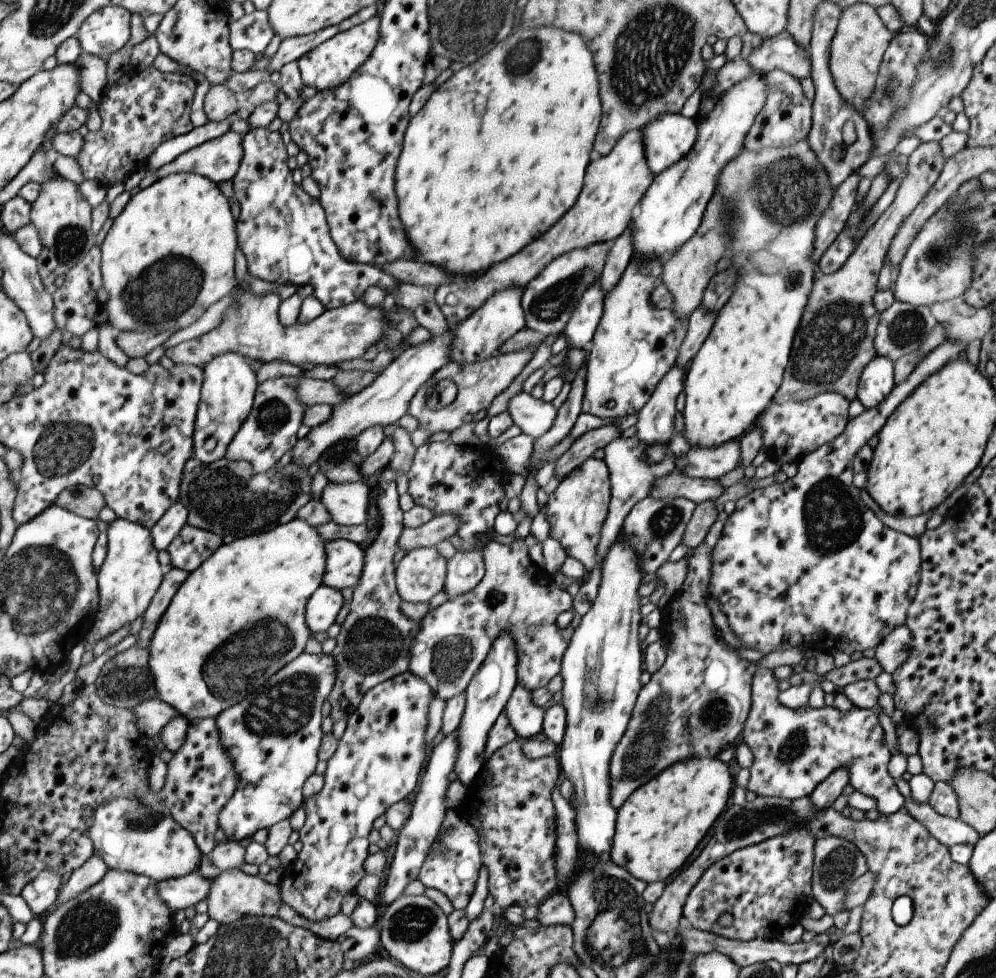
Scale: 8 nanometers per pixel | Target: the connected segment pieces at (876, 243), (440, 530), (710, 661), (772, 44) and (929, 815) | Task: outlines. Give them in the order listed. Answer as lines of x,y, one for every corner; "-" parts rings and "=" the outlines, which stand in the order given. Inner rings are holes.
921,142
906,159
907,172
899,182
893,201
865,232
845,264
831,274
815,277
805,312
801,312
793,336
789,362
772,401
808,400
829,392
839,394
847,401
856,398
861,372
876,356
873,340
878,312
871,302
878,291
877,279
885,252
900,224
937,180
944,162
938,143
=
449,512
432,514
431,520
417,528
404,528
397,540
397,547
403,552
409,552
415,548
435,547
443,540
457,534
459,520
457,516
=
716,519
707,530
703,542
693,550
687,550
684,554
687,560
685,578
669,602
659,610
660,628
667,637
667,652
661,668
650,674
649,680
639,689
625,732
617,742
613,756
609,760
609,802
615,811
625,803
627,796
635,788
639,788
639,784
647,782
647,772
651,780
653,776
657,776
661,770
676,763
677,760
685,760
691,756
712,758
722,756
721,752
735,742
747,719
751,707
752,677
756,670
754,662
739,658
724,641
717,640
713,632
716,628
711,621
709,608
705,604
705,598
708,596
707,580
711,568
709,554
719,539
722,527
722,519
=
786,30
777,36
762,40
757,48
752,48
746,60
759,73
773,69
783,70
797,80
807,78
811,72
810,54
801,50
=
907,798
902,806
905,807
909,816
915,818
933,838
947,848
955,844
974,846
975,842
979,840
979,835
959,818
953,819
937,815
927,802
917,804

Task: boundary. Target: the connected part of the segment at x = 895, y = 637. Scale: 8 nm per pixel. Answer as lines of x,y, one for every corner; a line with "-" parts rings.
903,624
893,628
884,640
881,640
875,648
874,660
879,667
891,675
895,668
899,668
907,656
911,646
911,634

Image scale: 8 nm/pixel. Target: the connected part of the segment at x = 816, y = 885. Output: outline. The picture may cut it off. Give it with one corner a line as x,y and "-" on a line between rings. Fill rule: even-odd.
823,836
817,838
813,846
811,895
812,898
823,908
825,916
833,916
844,910
843,900
849,886
859,876
868,872
865,858
861,852
850,842
837,836

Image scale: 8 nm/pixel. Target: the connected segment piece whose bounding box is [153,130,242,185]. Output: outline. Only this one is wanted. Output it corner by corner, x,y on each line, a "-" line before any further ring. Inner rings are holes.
229,130
224,132
221,136
207,140
198,146
193,146
190,150
179,154
179,156
175,156
168,164
155,170
153,176
157,179
161,179
177,172
195,173
218,185
219,182
232,179
235,172
237,172
237,167
242,157
241,143
242,135

